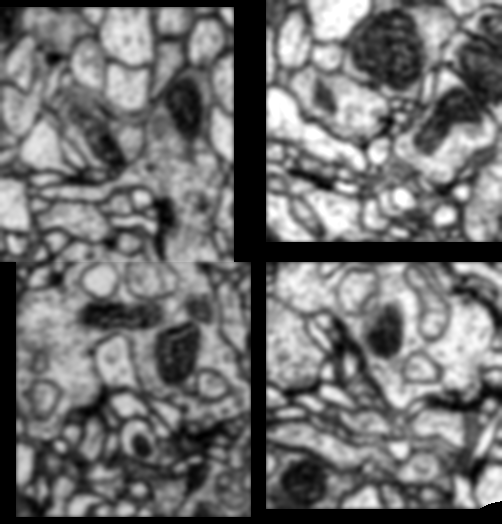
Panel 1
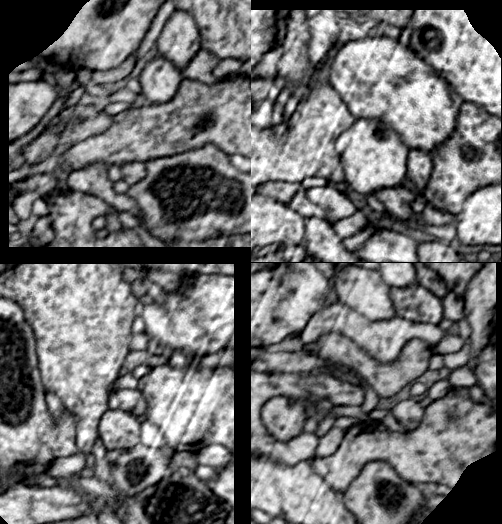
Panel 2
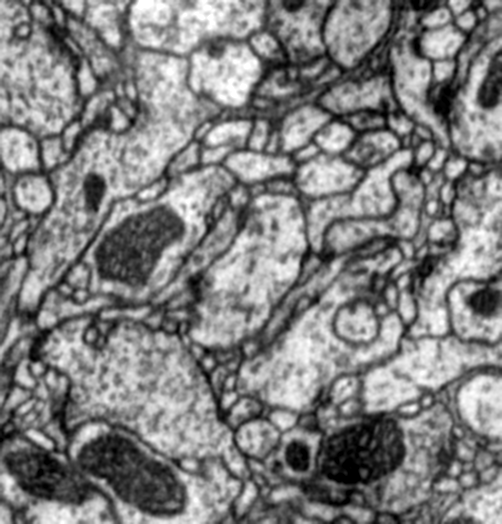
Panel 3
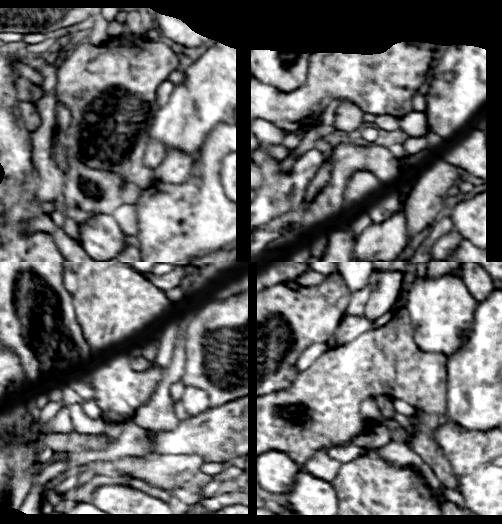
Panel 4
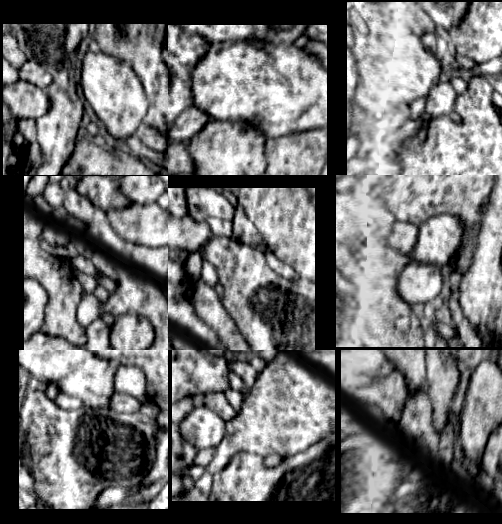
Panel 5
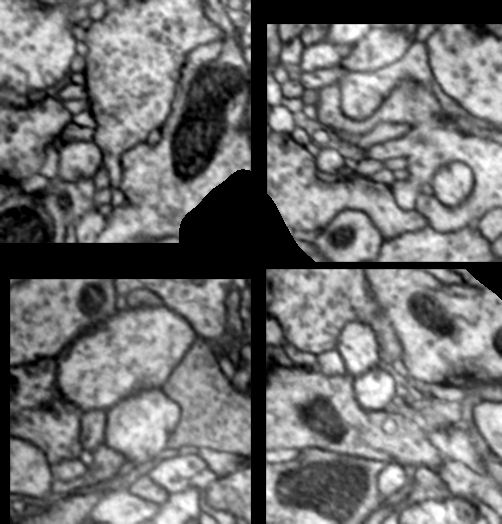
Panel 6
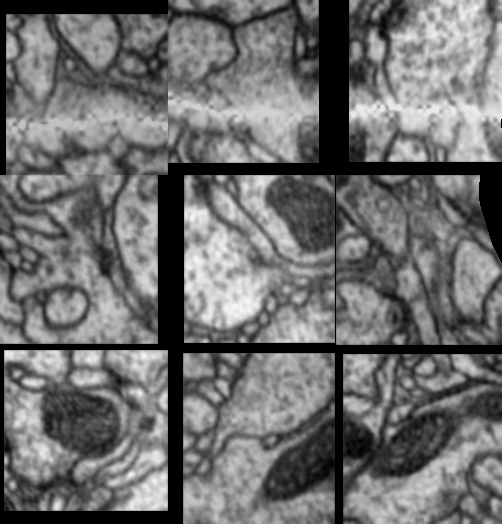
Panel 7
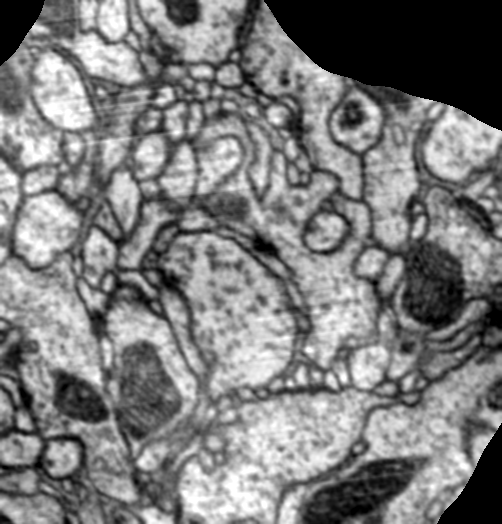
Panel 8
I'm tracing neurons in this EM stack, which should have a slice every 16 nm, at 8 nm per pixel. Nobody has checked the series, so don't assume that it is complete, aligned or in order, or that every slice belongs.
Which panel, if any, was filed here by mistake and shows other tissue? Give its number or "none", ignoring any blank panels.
1

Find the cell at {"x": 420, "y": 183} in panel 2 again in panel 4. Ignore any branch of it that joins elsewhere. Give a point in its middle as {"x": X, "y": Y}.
{"x": 479, "y": 284}

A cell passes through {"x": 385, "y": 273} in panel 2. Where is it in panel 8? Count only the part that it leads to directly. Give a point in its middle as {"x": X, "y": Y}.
{"x": 151, "y": 153}

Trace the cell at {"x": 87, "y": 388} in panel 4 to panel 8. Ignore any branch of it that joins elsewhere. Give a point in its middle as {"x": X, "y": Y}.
{"x": 412, "y": 453}

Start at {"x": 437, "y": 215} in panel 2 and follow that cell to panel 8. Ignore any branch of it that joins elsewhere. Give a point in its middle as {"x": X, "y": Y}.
{"x": 74, "y": 147}

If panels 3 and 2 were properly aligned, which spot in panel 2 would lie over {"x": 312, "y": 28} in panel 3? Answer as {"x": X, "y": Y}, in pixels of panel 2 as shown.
{"x": 464, "y": 187}

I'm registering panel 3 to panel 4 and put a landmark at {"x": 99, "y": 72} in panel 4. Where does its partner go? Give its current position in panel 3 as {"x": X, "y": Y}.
{"x": 407, "y": 474}

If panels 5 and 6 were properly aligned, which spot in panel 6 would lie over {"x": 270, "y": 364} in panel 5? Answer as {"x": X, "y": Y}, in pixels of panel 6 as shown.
{"x": 86, "y": 71}

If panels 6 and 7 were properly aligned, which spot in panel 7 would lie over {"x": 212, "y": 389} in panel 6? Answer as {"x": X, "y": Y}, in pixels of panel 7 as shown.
{"x": 274, "y": 58}

